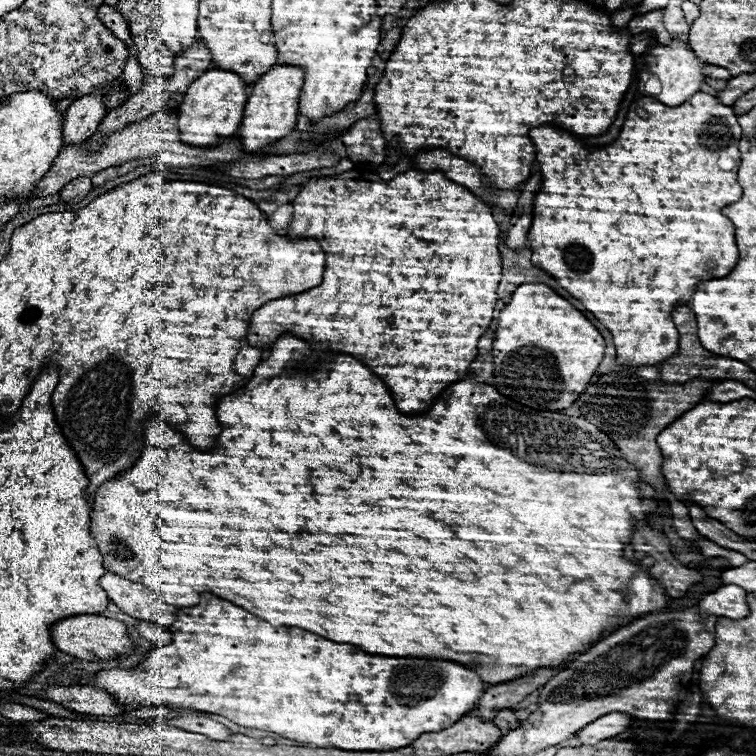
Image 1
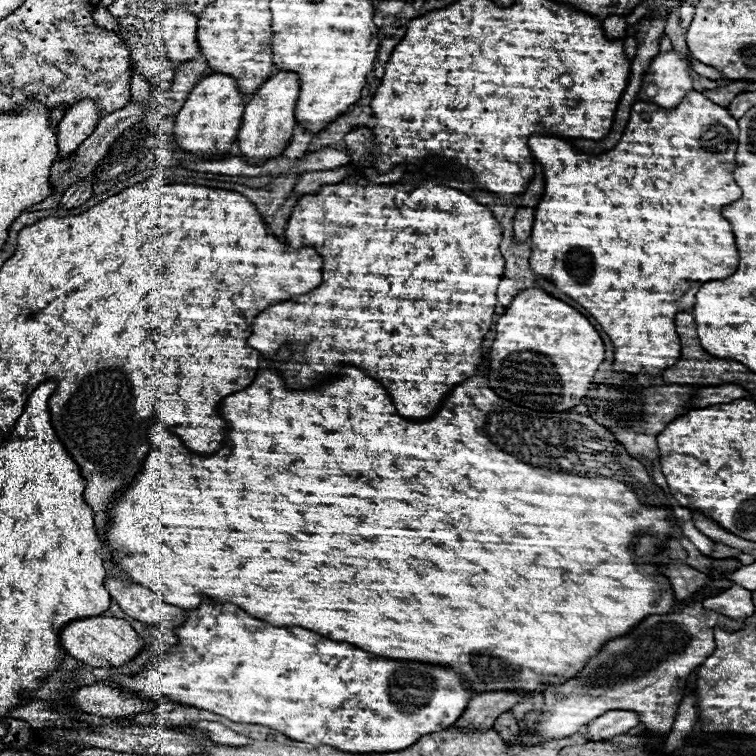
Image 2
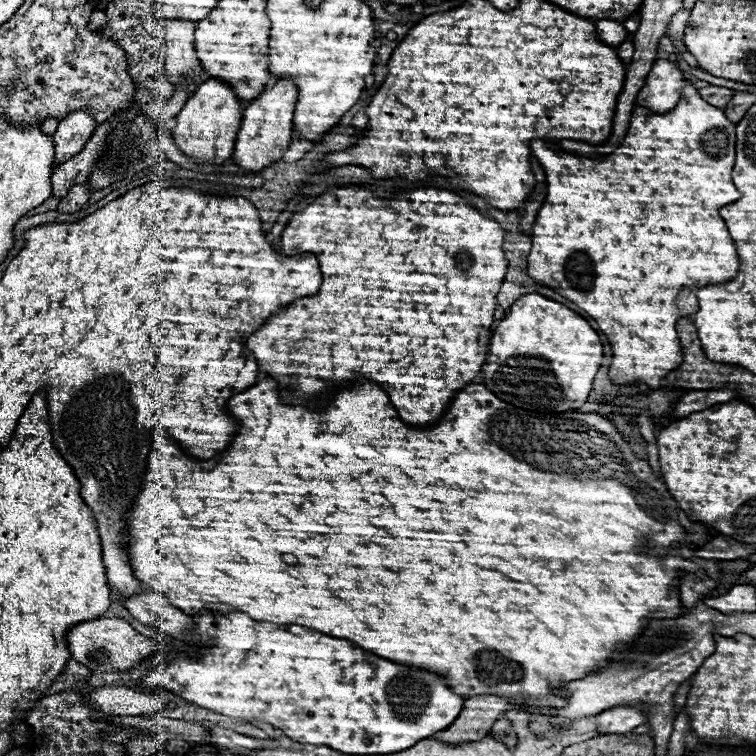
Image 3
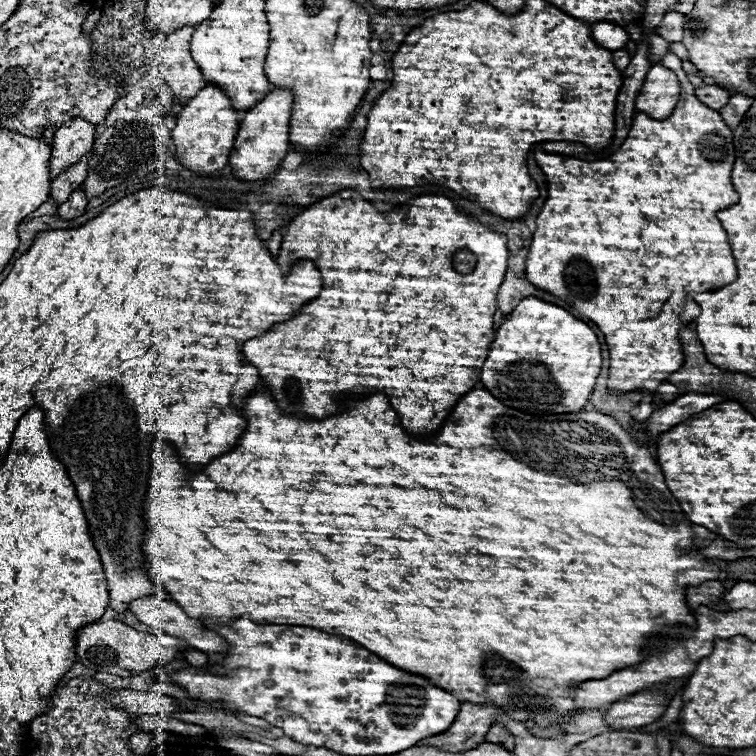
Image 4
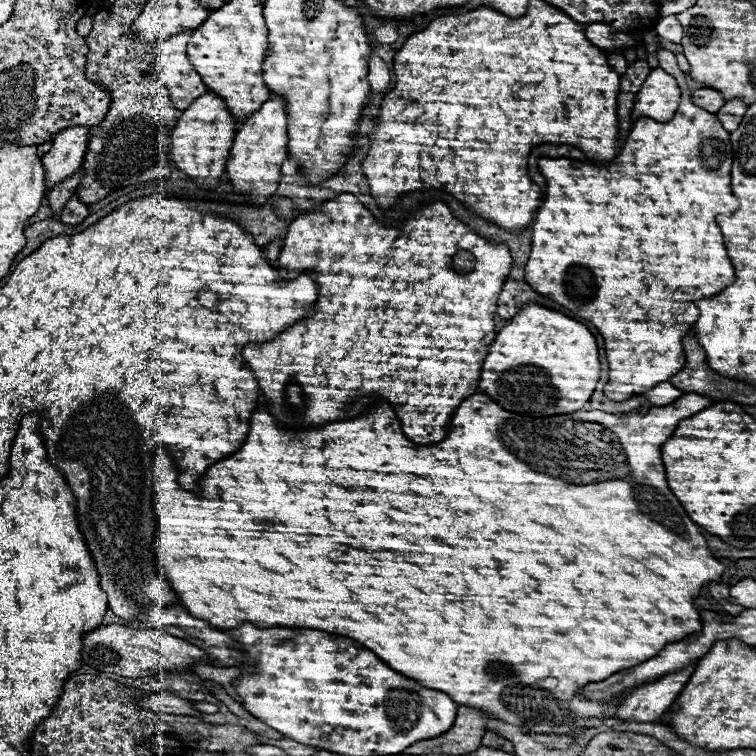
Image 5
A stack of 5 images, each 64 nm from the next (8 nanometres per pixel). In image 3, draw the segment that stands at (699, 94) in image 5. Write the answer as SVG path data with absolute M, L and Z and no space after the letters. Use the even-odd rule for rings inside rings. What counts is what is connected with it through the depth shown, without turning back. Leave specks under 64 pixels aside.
M706 86L706 88L700 88L700 90L698 90L698 94L700 94L708 104L712 104L712 106L716 106L716 108L724 108L736 92L734 92L734 90L730 90L730 88Z

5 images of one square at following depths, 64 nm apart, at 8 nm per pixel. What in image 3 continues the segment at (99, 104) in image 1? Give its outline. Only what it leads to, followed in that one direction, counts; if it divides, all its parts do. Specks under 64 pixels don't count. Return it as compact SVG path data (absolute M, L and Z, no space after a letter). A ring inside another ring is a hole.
M78 110L78 112L68 114L58 124L58 130L52 136L54 146L56 146L54 166L76 156L76 152L82 152L86 142L94 134L94 130L96 130L96 122L92 120L92 116L88 112Z

